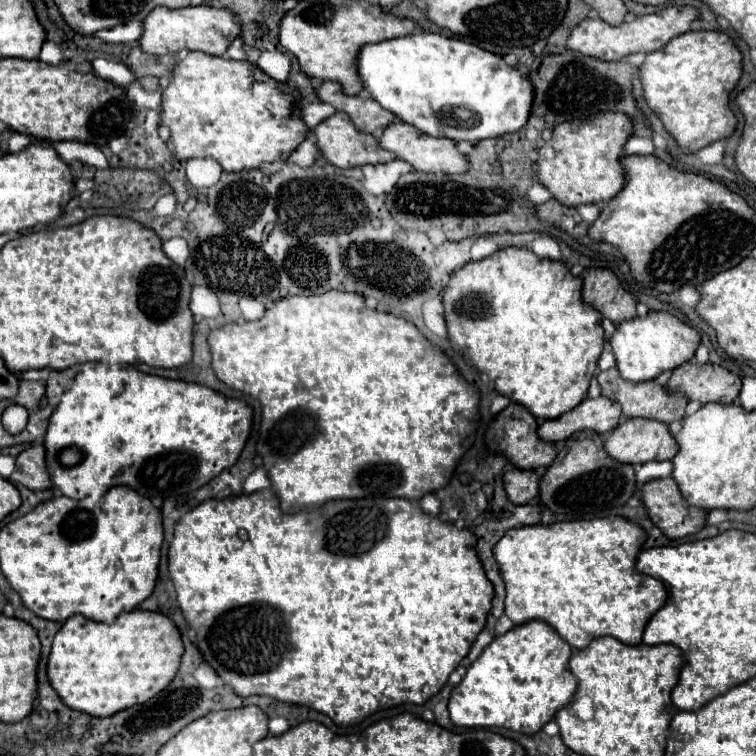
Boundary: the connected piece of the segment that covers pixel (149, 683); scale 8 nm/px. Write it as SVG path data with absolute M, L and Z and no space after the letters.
M122 612L112 624L88 620L82 614L68 618L52 642L48 678L70 708L92 716L110 716L134 704L144 704L168 686L180 666L184 644L180 630L162 612Z

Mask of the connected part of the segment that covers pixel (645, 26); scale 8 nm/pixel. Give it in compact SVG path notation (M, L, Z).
M668 6L660 12L638 16L632 22L622 22L620 26L610 26L608 22L600 18L586 18L582 20L568 38L568 48L574 52L580 52L584 56L594 56L600 60L622 60L628 54L634 52L654 52L660 50L664 44L668 44L672 38L684 34L690 30L690 24L698 18L698 10L694 6Z

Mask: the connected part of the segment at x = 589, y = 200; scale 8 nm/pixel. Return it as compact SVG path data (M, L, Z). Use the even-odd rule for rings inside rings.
M596 112L582 120L564 122L554 128L554 138L540 148L538 178L562 204L580 206L608 202L624 188L626 172L620 156L632 132L634 122L624 112Z

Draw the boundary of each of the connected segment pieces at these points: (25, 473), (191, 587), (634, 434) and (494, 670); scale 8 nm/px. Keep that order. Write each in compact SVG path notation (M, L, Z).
M32 444L16 458L16 470L10 480L14 484L24 484L30 490L48 490L52 488L52 480L46 468L46 448L44 444Z
M272 488L230 496L224 500L204 500L188 514L184 514L184 518L176 524L174 540L168 552L168 568L178 594L178 606L190 628L196 632L198 648L204 654L204 660L218 672L226 686L230 686L238 696L260 694L272 696L280 702L314 708L336 720L338 726L360 722L382 708L394 708L406 702L424 704L430 696L440 692L440 688L448 682L448 676L470 652L470 646L482 632L494 598L494 588L486 578L486 572L476 554L476 536L468 528L458 530L454 524L426 514L418 502L406 498L380 496L360 500L332 500L318 510L298 514L284 514Z
M628 418L620 422L606 438L606 452L626 464L650 460L672 460L678 444L668 424L646 418Z
M530 620L530 622L526 622L526 624L520 624L520 626L510 628L506 634L496 636L496 638L484 648L484 652L482 652L482 654L472 662L472 666L468 668L464 680L452 690L452 696L450 696L450 702L448 702L448 710L450 710L452 722L458 724L458 726L468 726L468 728L474 728L474 726L480 726L480 728L510 728L510 730L516 730L516 732L522 732L522 734L536 734L546 722L550 722L550 720L556 716L556 712L558 712L560 708L564 708L566 704L572 702L572 696L574 696L574 692L576 692L576 688L578 688L578 680L576 680L576 676L570 672L570 666L568 666L570 658L572 658L572 648L570 648L570 644L566 644L566 640L560 638L558 632L556 632L548 622L544 622L544 620Z

